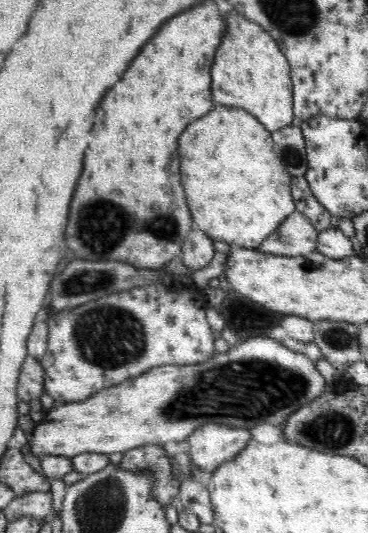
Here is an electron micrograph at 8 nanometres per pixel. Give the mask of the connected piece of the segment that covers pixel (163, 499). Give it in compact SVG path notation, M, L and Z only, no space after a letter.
M146 444L142 447L136 447L130 449L130 451L126 451L117 467L119 467L119 469L127 469L132 473L144 471L144 469L151 469L151 473L153 473L153 495L163 506L165 506L170 505L172 499L177 497L178 493L180 493L181 477L174 478L174 476L172 476L173 464L176 463L175 461L174 463L170 462L166 450L157 445Z

